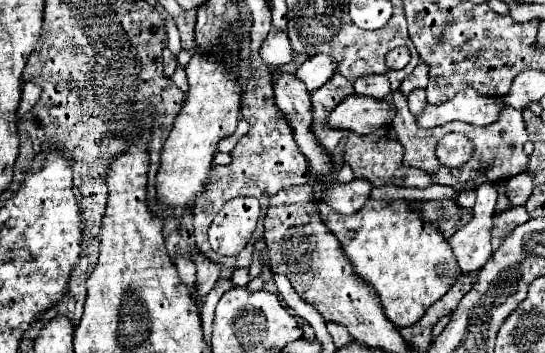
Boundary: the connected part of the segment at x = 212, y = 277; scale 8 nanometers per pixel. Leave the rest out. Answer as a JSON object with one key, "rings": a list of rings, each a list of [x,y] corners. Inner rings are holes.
{"rings":[[[196,253],[192,255],[192,261],[196,263],[196,269],[198,269],[198,279],[196,279],[194,293],[196,293],[196,299],[202,301],[210,293],[210,289],[214,287],[214,283],[218,281],[218,277],[220,277],[220,265],[216,265],[210,259],[200,257]]]}

